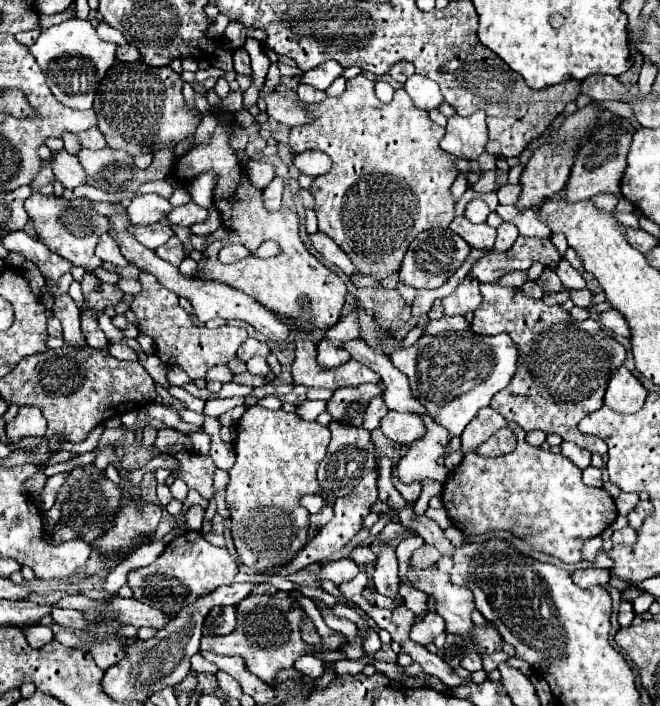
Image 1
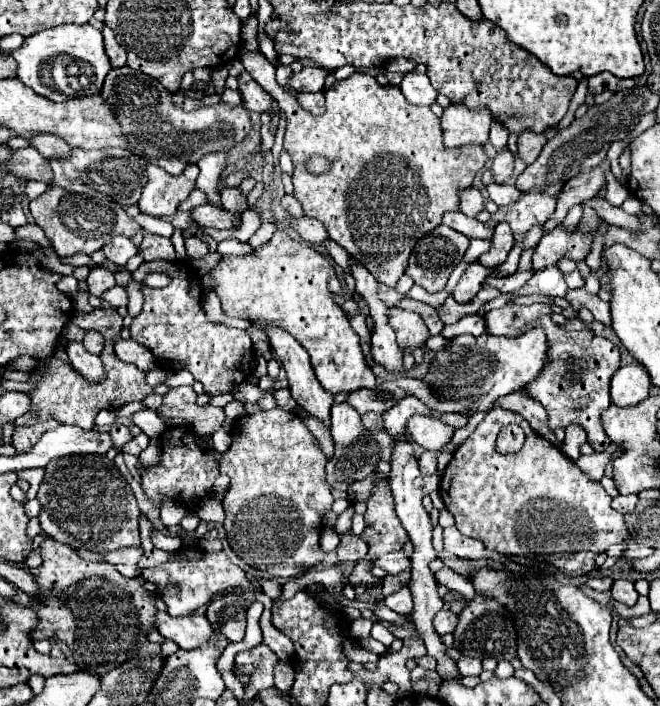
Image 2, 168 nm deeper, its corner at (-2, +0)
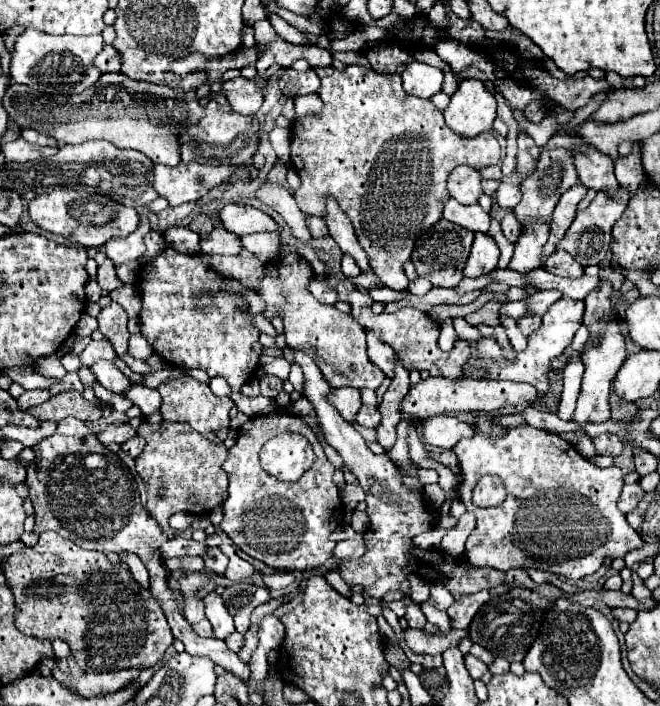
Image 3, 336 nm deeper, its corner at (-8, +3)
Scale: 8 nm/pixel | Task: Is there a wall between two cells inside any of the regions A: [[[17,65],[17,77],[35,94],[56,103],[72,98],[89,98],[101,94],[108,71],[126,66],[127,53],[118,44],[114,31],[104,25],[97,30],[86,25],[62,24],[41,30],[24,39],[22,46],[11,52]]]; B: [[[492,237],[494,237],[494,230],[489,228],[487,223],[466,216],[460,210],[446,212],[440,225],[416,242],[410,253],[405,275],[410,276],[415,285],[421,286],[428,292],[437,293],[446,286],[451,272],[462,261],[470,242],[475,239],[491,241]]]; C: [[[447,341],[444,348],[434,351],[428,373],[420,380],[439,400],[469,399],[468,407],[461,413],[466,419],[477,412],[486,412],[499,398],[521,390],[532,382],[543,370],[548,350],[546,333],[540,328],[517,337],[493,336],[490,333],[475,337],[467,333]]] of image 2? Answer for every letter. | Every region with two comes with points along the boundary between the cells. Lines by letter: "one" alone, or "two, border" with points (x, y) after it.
A: two, border (101, 31), (105, 53), (112, 68)
B: two, border (441, 223), (463, 233), (471, 240)
C: one

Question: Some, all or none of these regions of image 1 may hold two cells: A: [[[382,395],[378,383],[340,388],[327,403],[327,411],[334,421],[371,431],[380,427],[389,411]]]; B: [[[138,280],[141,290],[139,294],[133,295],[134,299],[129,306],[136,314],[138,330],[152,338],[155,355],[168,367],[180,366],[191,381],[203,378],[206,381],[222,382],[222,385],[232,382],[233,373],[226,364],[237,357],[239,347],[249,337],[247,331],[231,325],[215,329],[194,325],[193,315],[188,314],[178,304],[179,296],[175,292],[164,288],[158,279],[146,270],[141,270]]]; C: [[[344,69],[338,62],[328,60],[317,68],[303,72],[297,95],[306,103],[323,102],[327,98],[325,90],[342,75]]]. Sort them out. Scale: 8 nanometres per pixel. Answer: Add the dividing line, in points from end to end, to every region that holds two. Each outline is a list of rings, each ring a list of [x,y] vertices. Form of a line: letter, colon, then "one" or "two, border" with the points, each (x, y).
A: two, border (381, 396), (374, 397), (368, 403), (362, 417), (362, 426)
B: two, border (225, 365), (212, 366), (207, 371), (205, 379)
C: two, border (300, 83), (306, 83), (315, 89), (324, 91)

